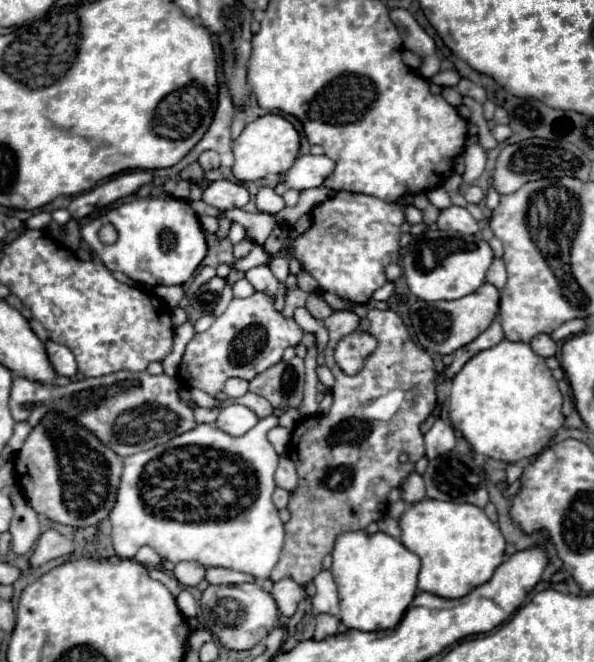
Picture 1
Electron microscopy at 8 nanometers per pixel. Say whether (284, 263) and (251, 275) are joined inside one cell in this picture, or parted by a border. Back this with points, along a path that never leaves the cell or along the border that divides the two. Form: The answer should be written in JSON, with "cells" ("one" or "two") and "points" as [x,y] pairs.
{"cells":"two","points":[[268,263],[268,266],[270,266],[270,268],[272,269],[274,276],[276,276],[276,278],[279,281]]}

